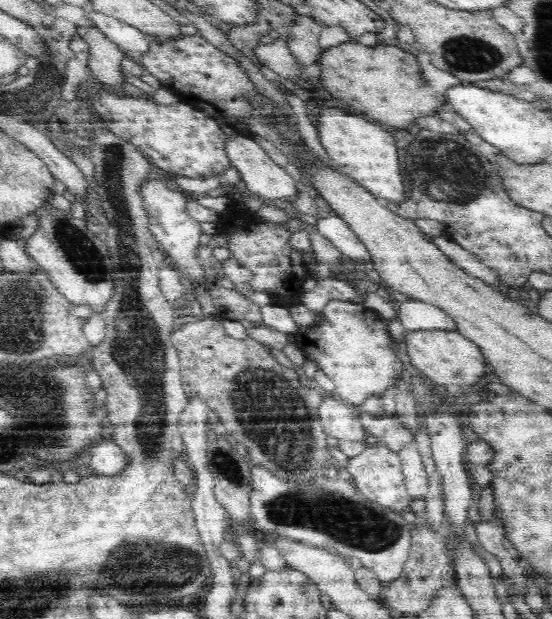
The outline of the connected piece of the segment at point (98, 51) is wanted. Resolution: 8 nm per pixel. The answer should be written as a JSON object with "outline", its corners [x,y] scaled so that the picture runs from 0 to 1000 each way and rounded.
{"outline":[[[174,40],[138,42],[136,53],[159,68],[159,107],[165,126],[181,139],[216,144],[228,129],[221,118],[221,97],[228,86],[208,73]]]}

